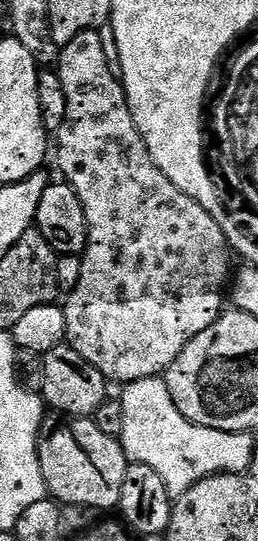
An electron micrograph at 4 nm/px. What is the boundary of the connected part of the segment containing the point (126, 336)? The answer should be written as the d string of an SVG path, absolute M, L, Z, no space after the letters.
M90 29L77 35L77 39L73 39L73 43L60 48L57 62L57 72L61 84L65 87L65 99L67 100L65 123L59 128L57 134L59 169L67 176L64 177L66 184L71 185L77 199L81 199L81 207L85 207L85 219L87 220L87 248L81 254L81 277L71 293L66 294L63 310L67 328L66 344L71 345L77 351L77 355L81 355L81 359L93 363L93 367L97 367L97 371L101 371L101 375L108 381L126 383L166 374L173 359L177 359L177 355L181 355L181 351L185 351L187 344L193 339L197 339L197 335L201 335L201 331L205 331L205 327L213 327L213 323L225 308L223 297L225 301L225 290L228 288L229 278L233 273L233 268L231 269L233 253L227 244L227 236L221 231L217 219L213 219L213 215L209 215L209 211L205 211L205 207L201 207L201 203L189 199L189 195L185 195L180 189L173 187L173 183L169 183L165 171L161 171L161 167L157 167L157 163L153 163L153 159L149 155L149 147L145 147L145 139L141 139L141 131L137 131L137 123L129 111L123 82L113 68L108 42L107 45L103 42L101 34L102 32Z

